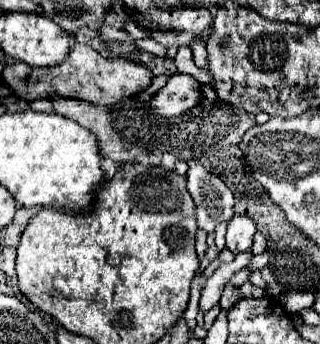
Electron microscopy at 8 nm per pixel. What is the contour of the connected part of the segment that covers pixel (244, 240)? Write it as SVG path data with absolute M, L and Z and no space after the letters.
M234 215L232 221L228 221L228 233L226 233L226 247L232 253L244 253L252 247L252 237L256 233L256 225L244 217L244 215Z

